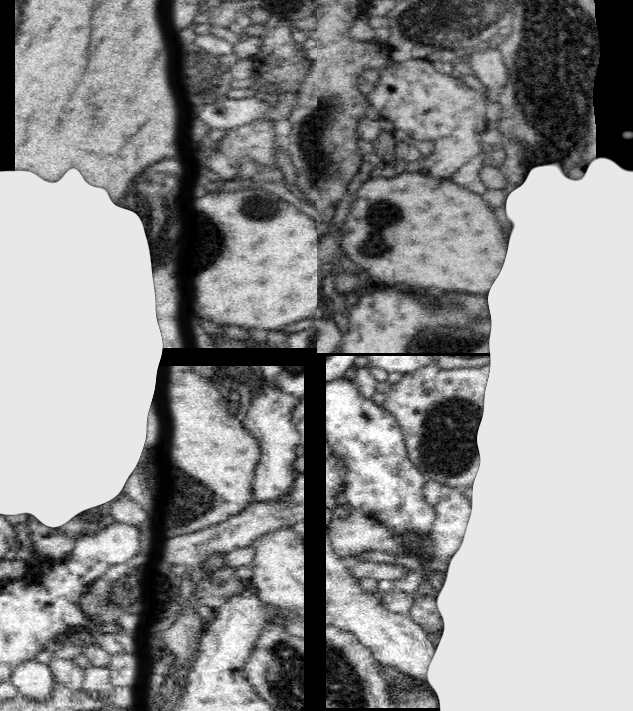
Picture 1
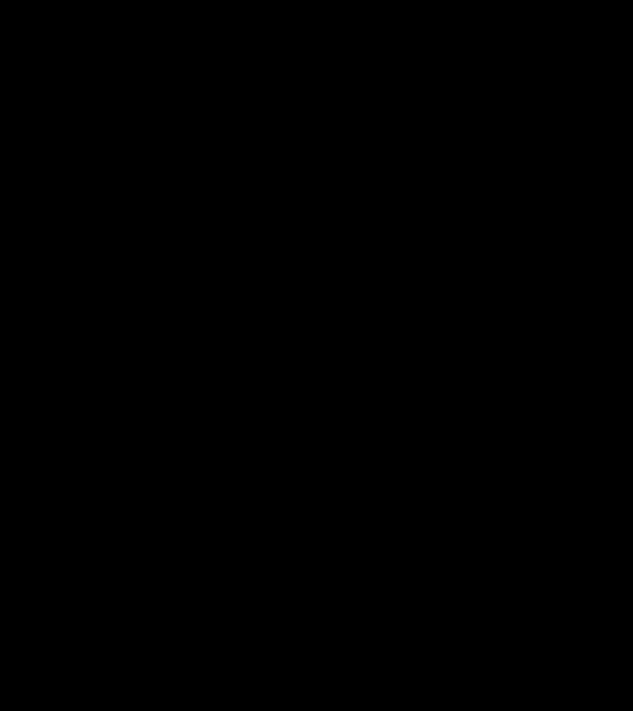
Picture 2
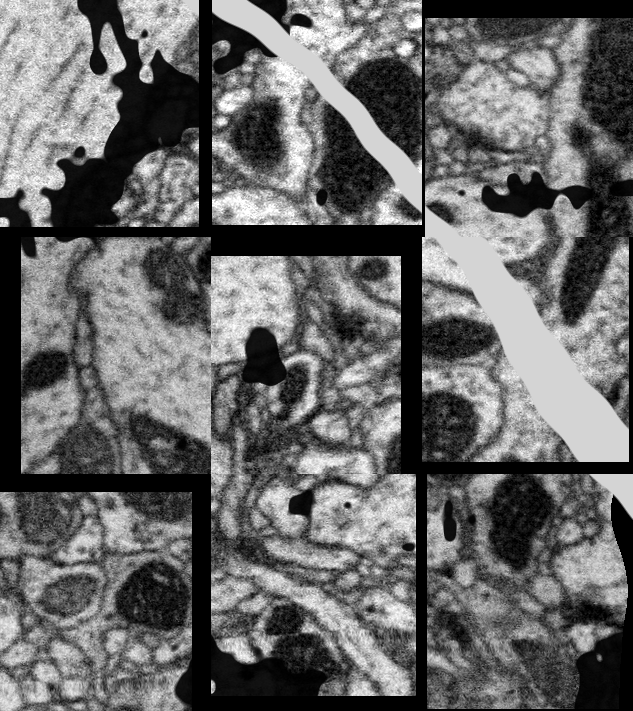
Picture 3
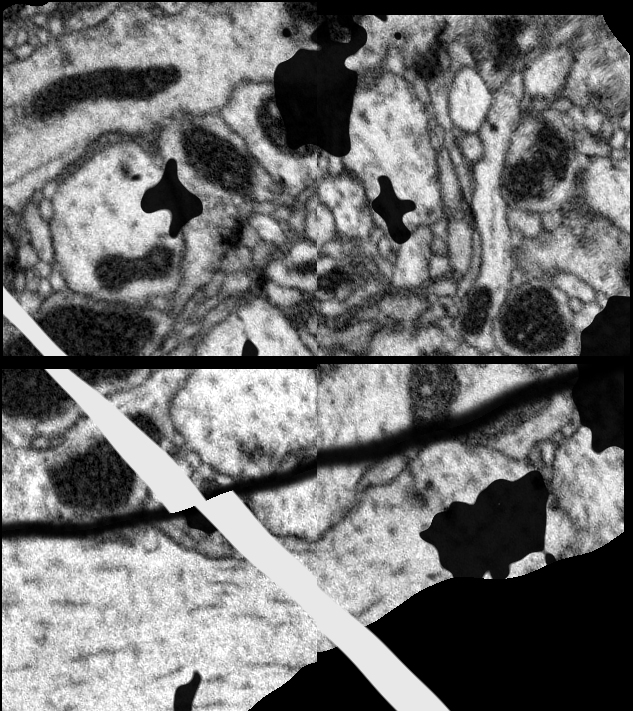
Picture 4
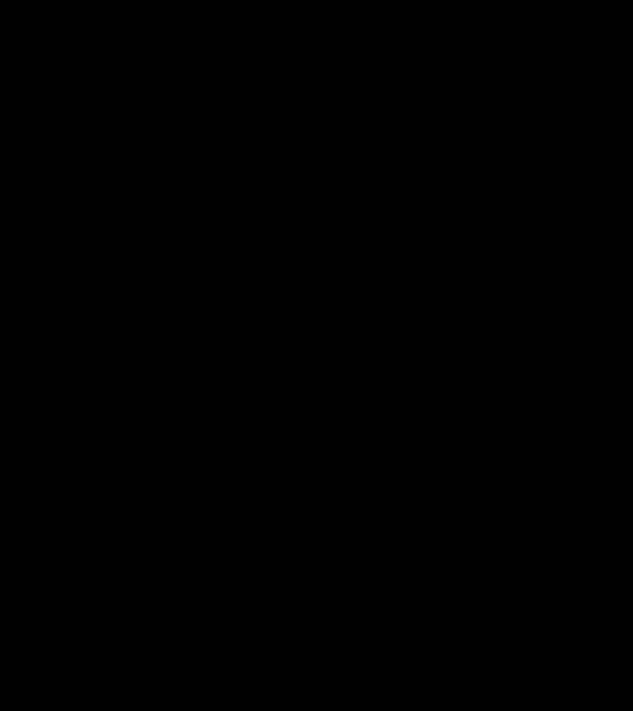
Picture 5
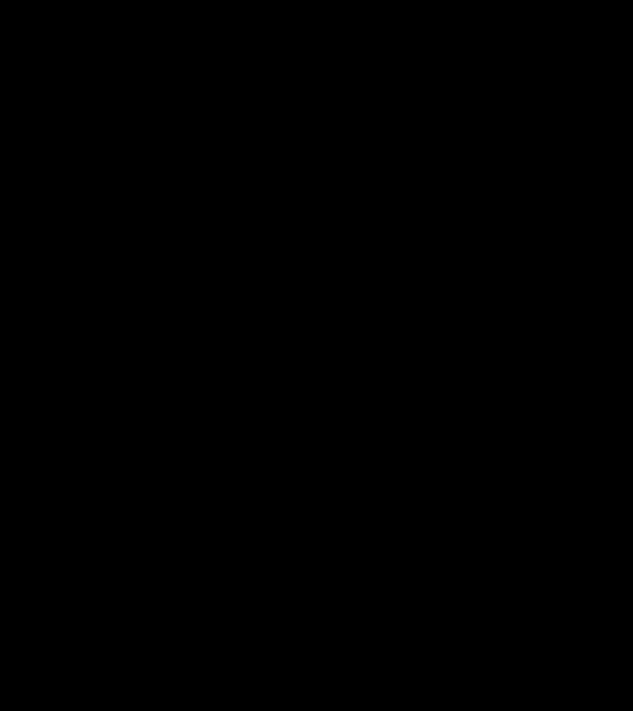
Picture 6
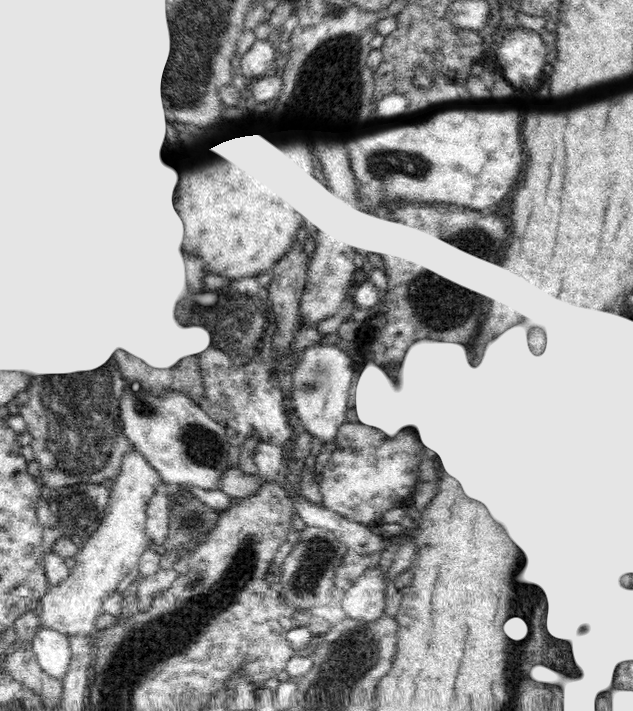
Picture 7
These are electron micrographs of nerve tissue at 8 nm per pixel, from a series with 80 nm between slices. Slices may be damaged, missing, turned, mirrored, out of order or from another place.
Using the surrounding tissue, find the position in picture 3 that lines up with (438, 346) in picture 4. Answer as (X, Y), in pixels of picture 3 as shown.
(183, 506)

